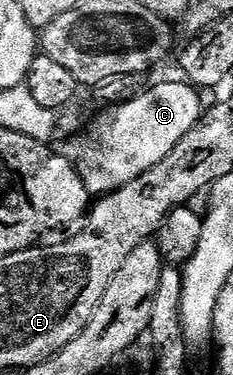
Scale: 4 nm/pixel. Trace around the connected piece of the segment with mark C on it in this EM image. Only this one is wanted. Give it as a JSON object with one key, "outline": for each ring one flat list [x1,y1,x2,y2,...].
{"outline":[[178,80,179,82,159,82,156,84,148,85,147,91,145,91,141,96,137,96,133,100,128,102,122,102,119,106,113,106,104,109,104,114,99,114,91,122,91,127,88,128,87,134,76,133,74,136,76,138,71,138,67,143,61,147,61,153,64,158,68,158,71,163,75,166,75,170,81,176,81,180,85,184,88,195,91,196,102,196,105,194,111,194,115,190,119,190,125,184,129,184,129,180,137,180,137,176,141,176,149,168,153,168,153,164,158,159,164,158,165,155,170,152,172,146,176,146,181,140,181,136,185,136,185,132,189,132,195,126,197,121,197,116,202,115,205,109,205,102,199,99,200,91,196,87,188,84,186,81]]}

